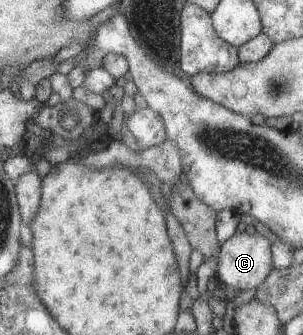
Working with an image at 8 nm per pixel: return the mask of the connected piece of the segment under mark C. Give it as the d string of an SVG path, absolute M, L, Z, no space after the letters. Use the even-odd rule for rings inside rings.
M240 229L229 240L223 242L218 257L217 277L226 286L231 286L231 288L240 291L257 288L274 267L269 239L259 232L251 235L243 229Z

